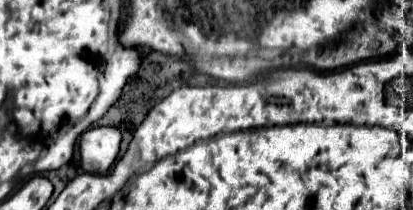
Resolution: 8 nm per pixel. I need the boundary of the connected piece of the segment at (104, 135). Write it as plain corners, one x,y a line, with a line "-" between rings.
92,127
80,137
82,169
88,173
106,173
118,157
122,133
114,127

